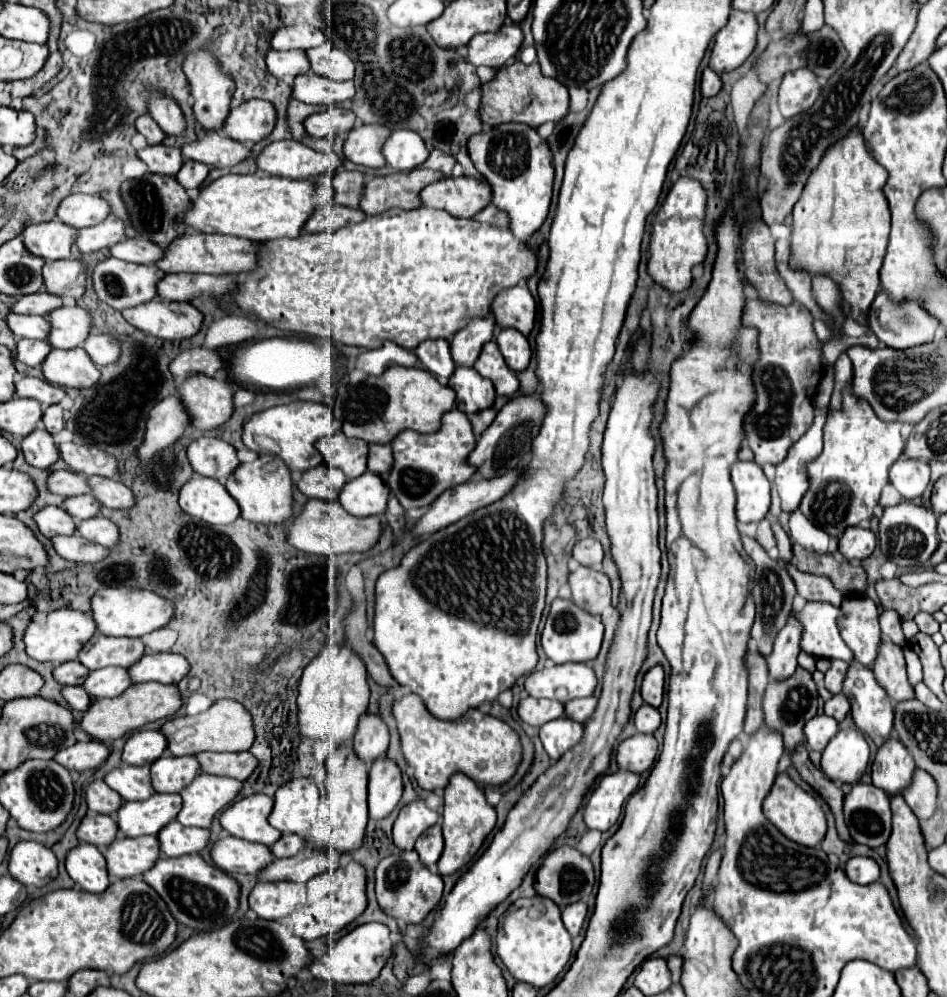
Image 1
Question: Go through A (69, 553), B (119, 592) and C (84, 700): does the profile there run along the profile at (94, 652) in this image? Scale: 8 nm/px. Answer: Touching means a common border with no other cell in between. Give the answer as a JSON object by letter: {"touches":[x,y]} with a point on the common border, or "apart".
{"A":"apart","B":{"touches":[117,636]},"C":"apart"}

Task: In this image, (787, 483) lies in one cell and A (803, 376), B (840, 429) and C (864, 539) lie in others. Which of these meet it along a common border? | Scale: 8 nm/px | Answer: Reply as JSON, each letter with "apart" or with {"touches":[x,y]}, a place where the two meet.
{"A":{"touches":[797,439]},"B":{"touches":[813,459]},"C":"apart"}

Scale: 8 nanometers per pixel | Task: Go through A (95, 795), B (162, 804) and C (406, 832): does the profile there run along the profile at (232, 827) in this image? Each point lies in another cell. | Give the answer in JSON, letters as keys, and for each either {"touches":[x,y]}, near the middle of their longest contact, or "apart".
{"A":"apart","B":"apart","C":"apart"}

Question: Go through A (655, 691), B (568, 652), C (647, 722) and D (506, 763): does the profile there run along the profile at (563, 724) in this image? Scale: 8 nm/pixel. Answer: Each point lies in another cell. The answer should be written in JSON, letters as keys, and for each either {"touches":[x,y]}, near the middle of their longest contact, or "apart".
{"A":"apart","B":"apart","C":"apart","D":"apart"}

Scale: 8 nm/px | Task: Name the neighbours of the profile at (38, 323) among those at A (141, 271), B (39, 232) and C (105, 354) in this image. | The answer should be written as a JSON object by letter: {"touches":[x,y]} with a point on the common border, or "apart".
{"A":"apart","B":"apart","C":"apart"}

